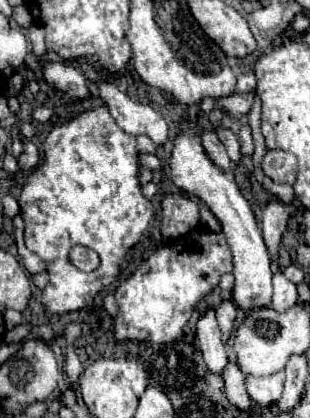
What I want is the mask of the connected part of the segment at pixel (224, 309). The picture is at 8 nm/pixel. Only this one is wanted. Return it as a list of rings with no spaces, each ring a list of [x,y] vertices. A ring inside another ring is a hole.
[[[223,300],[219,306],[217,306],[217,322],[219,322],[219,328],[221,328],[221,338],[223,338],[223,344],[229,342],[231,334],[233,334],[233,328],[235,328],[235,320],[237,320],[237,308],[231,300]]]

